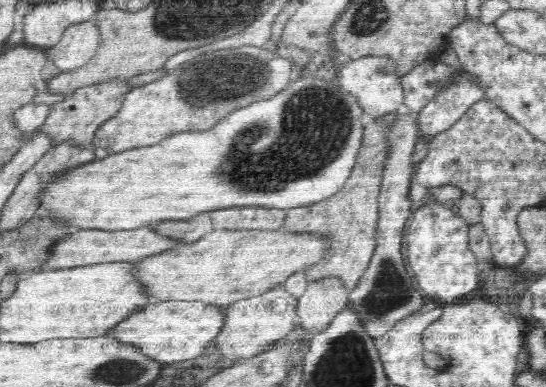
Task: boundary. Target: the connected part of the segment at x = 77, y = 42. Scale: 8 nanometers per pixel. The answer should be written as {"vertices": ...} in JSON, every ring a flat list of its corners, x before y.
{"vertices":[[85,21,69,26,60,42,53,46,53,64,62,72,87,64,97,53,100,32,96,21]]}

